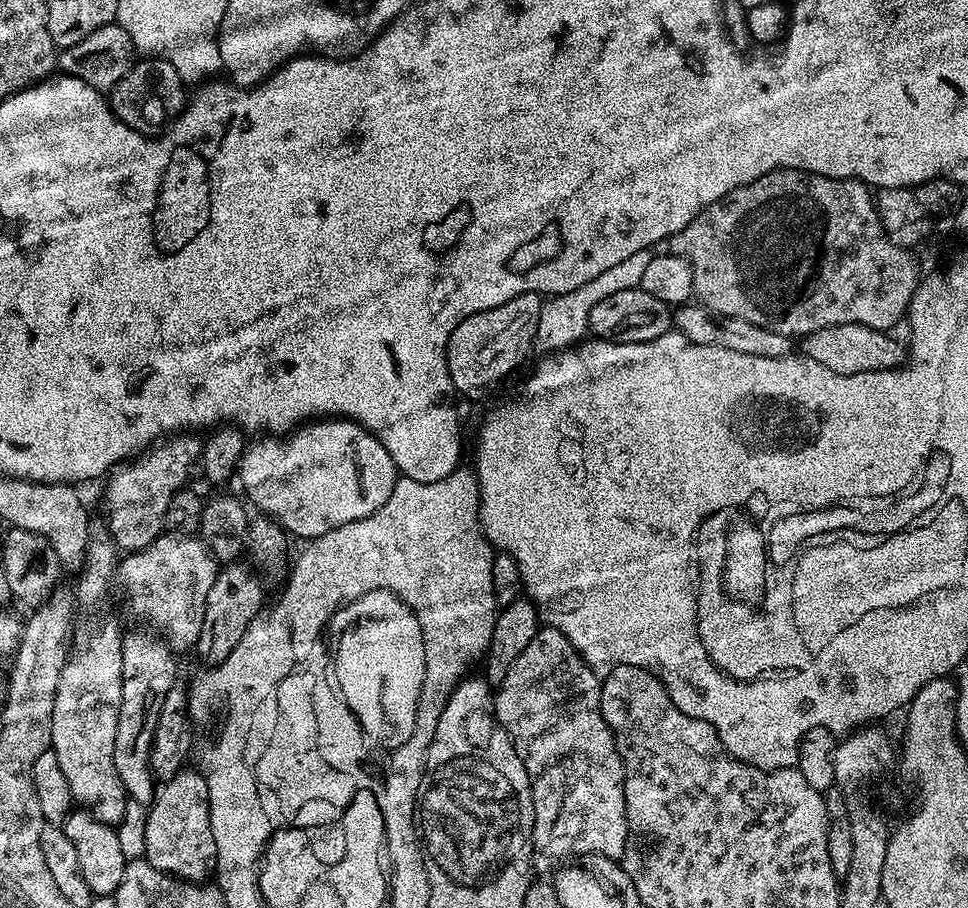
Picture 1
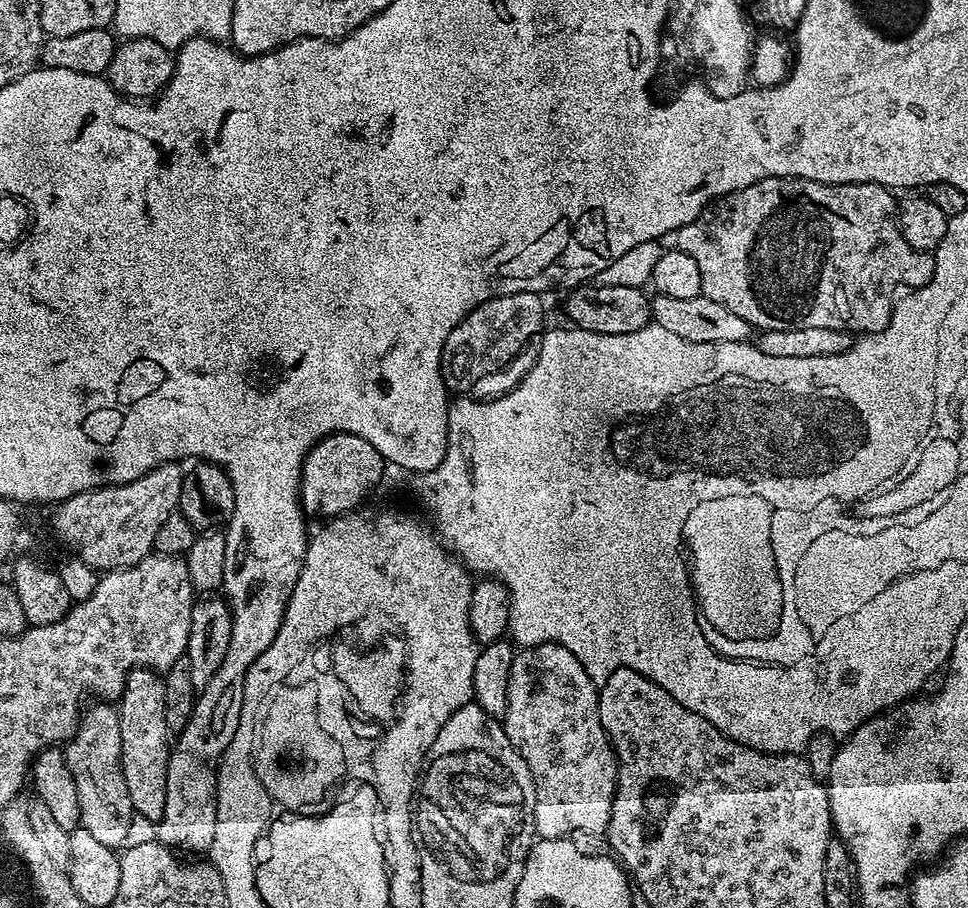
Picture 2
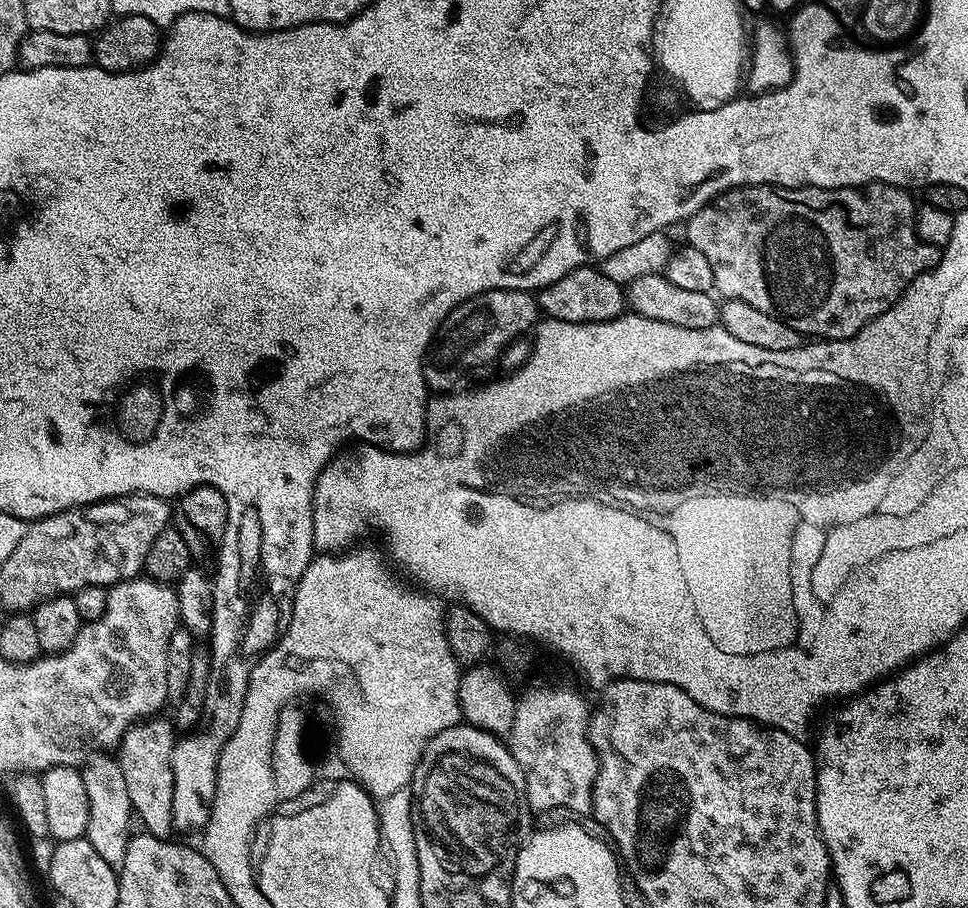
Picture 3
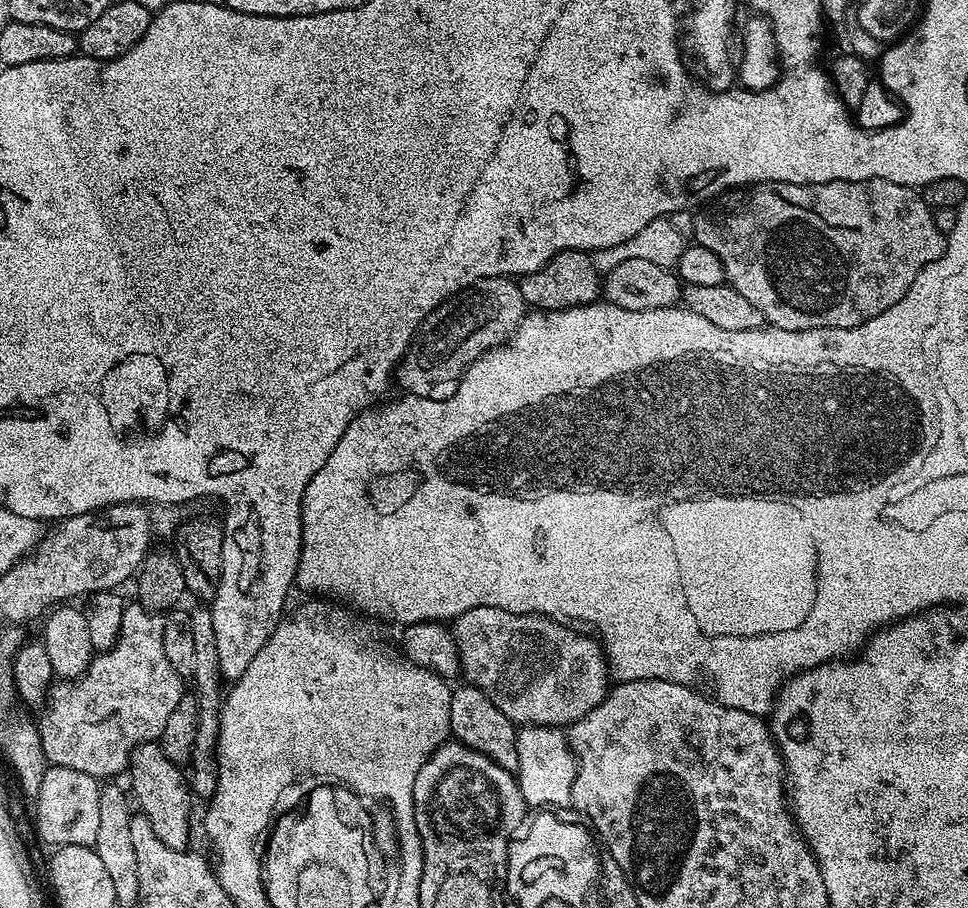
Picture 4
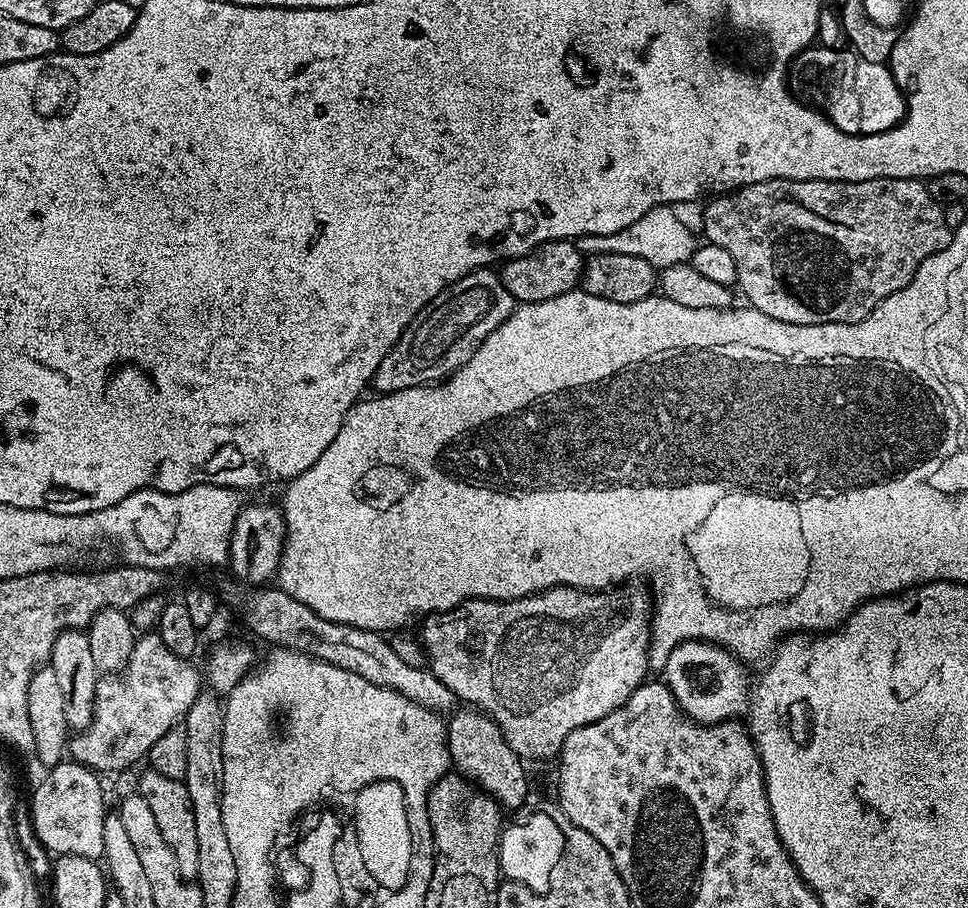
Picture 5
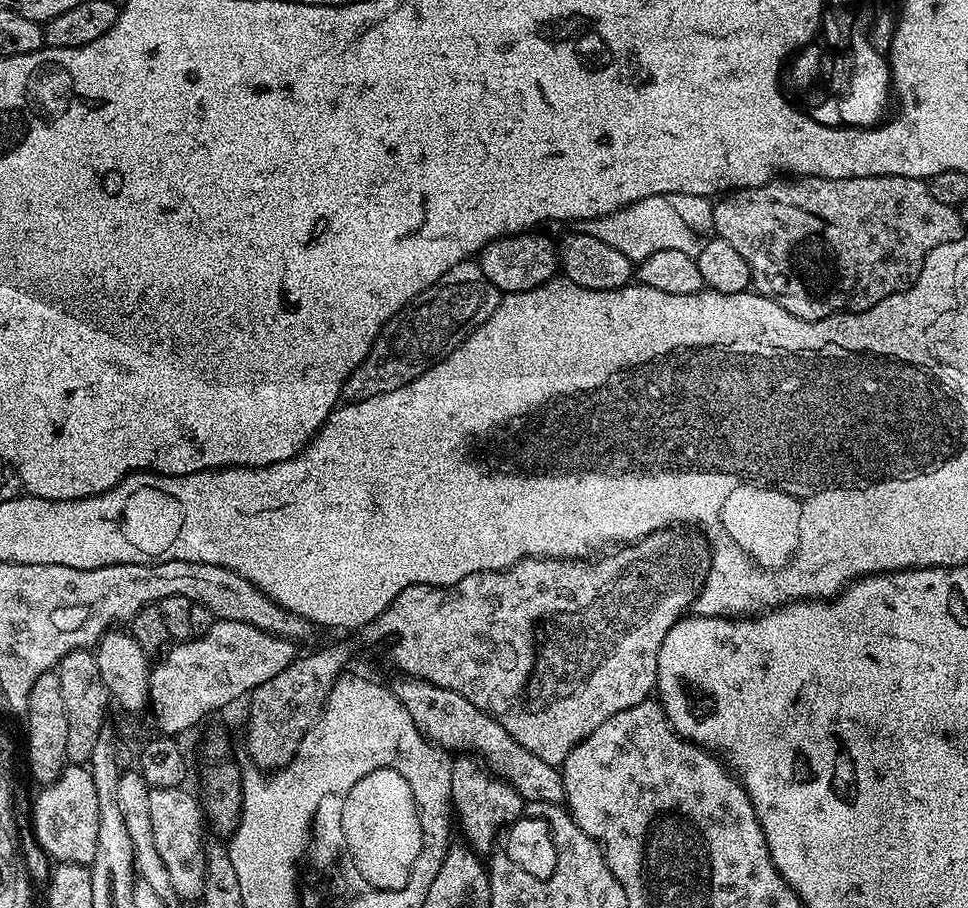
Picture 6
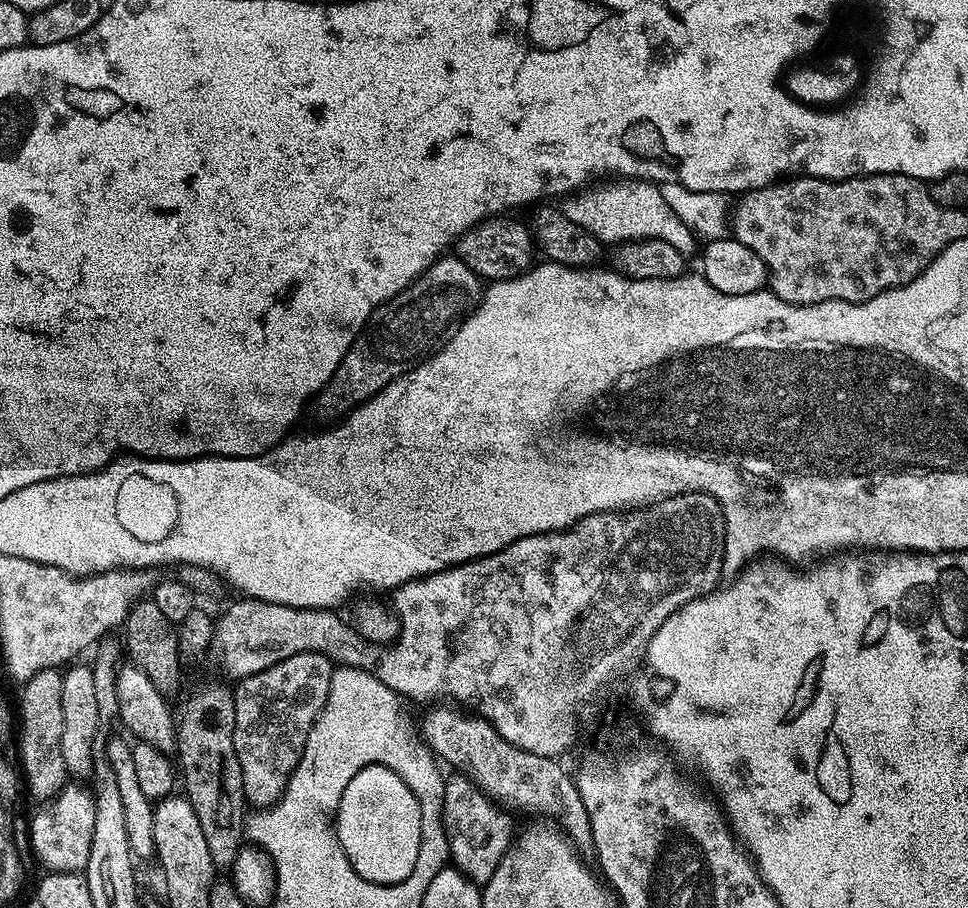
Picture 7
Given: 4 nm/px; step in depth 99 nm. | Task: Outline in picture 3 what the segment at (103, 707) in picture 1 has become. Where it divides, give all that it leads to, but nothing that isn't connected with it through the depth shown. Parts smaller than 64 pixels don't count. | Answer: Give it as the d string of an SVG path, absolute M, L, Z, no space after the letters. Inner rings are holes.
M92 754L83 765L82 771L86 782L86 798L90 798L90 822L86 839L111 868L119 869L126 858L126 846L133 831L132 824L134 825L130 793L126 790L122 766L115 755Z

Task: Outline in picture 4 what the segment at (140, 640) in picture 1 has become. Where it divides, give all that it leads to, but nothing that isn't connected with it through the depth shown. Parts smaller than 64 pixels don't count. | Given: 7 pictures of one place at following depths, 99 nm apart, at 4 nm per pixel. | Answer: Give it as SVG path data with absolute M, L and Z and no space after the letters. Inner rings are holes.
M153 742L151 744L140 744L138 745L134 751L132 751L132 759L130 761L130 773L132 772L132 792L131 795L134 797L136 795L136 800L140 803L139 811L146 817L146 819L150 822L150 826L154 826L154 834L158 834L158 838L165 846L170 846L170 850L178 850L179 852L185 851L189 847L188 839L192 836L192 804L194 805L194 797L190 791L189 785L186 783L186 776L182 773L181 765L173 763L170 758L163 753L163 750L160 748L159 743Z

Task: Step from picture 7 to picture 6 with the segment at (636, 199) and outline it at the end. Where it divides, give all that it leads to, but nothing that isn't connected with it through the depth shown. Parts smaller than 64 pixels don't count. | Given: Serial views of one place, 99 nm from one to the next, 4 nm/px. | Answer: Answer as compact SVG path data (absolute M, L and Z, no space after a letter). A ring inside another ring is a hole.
M667 195L642 198L608 216L583 221L582 228L594 238L606 242L606 246L622 250L622 254L633 262L650 258L650 254L658 254L658 250L678 250L696 257L702 247L701 237L682 222L681 216L670 206Z

